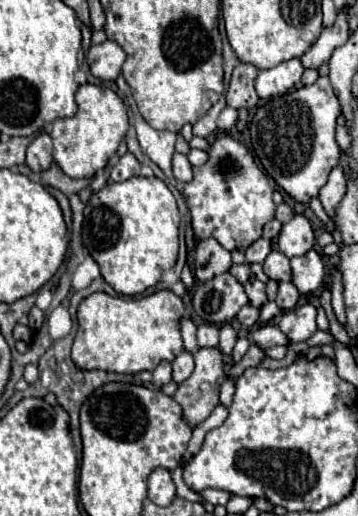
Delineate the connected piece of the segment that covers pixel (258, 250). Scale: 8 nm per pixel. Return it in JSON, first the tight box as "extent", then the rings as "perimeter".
{"extent":[245,239,271,263],"perimeter":[[[257,239],[247,251],[245,251],[245,261],[247,263],[263,263],[265,257],[271,251],[271,241],[267,239]]]}

